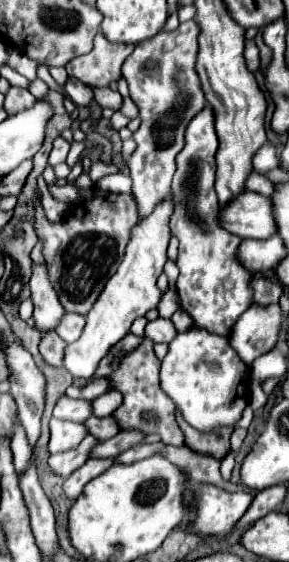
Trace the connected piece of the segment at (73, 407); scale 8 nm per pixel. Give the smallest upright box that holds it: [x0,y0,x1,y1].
[54,395,92,423]

